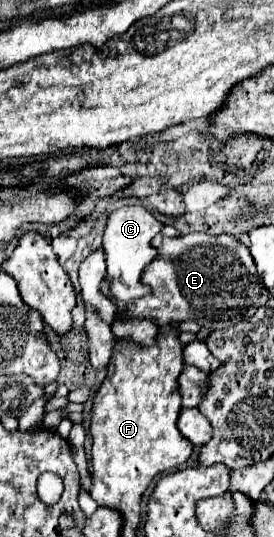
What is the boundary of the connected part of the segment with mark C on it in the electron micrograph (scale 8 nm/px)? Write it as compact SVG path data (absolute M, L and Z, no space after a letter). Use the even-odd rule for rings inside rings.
M122 206L114 212L110 212L102 236L102 248L106 254L108 272L110 278L110 292L116 300L130 302L134 298L150 294L150 288L140 282L140 276L144 268L154 260L156 250L150 246L150 240L162 230L162 222L148 212L144 206Z

